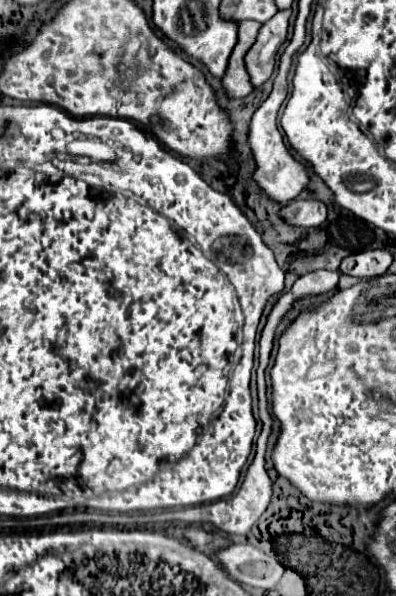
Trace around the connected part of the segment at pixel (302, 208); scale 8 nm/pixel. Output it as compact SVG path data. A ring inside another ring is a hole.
M293 200L279 210L279 216L289 226L311 228L311 226L319 226L325 222L327 206L319 200Z

